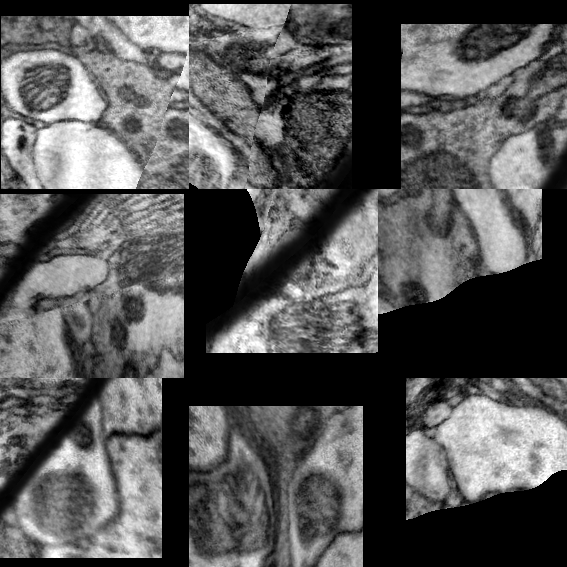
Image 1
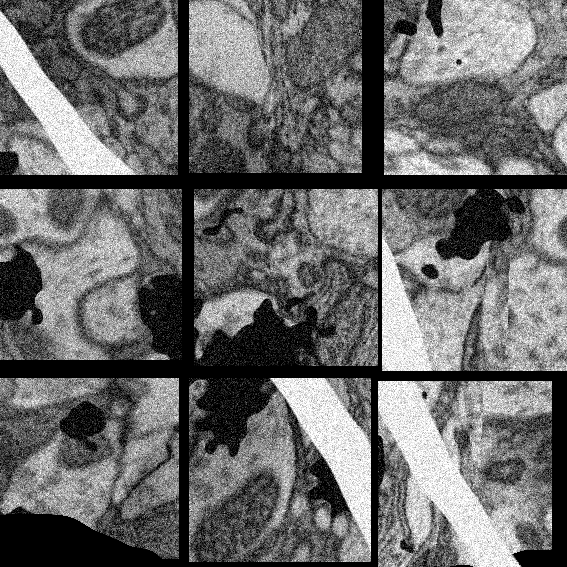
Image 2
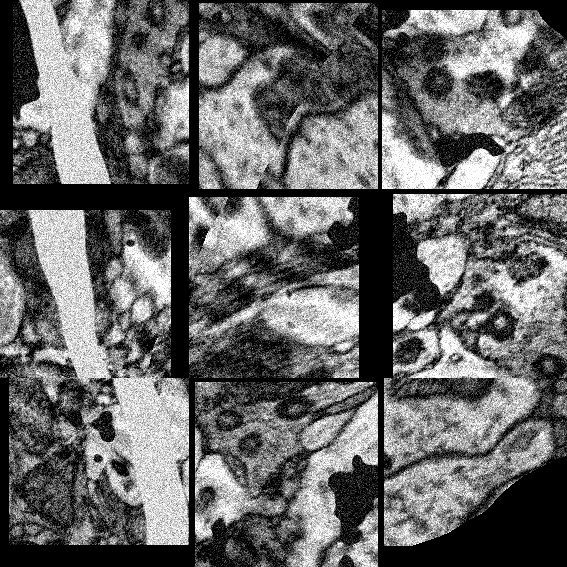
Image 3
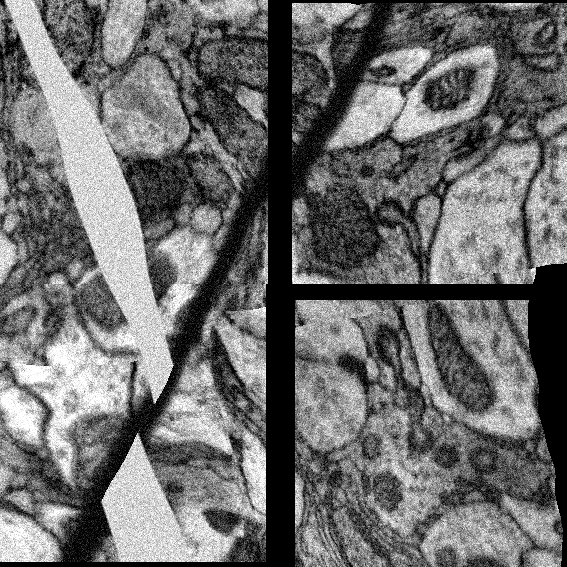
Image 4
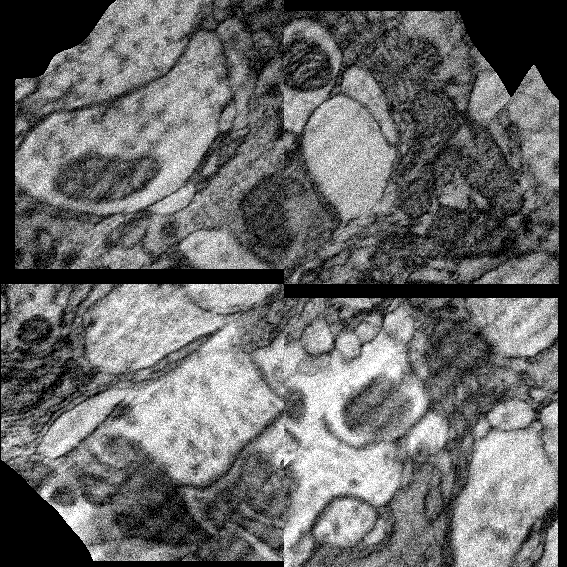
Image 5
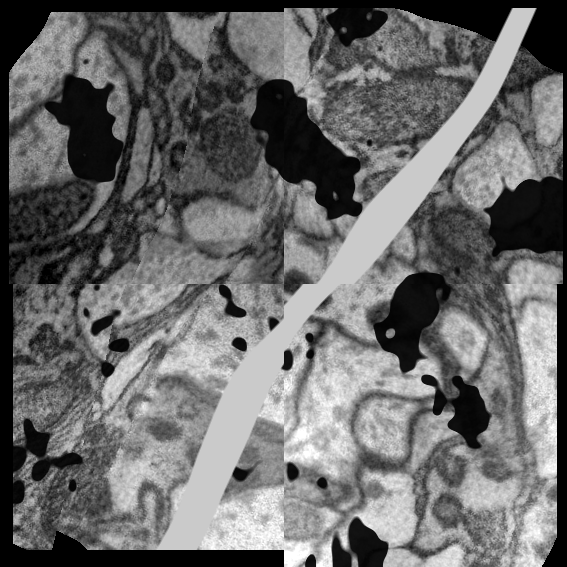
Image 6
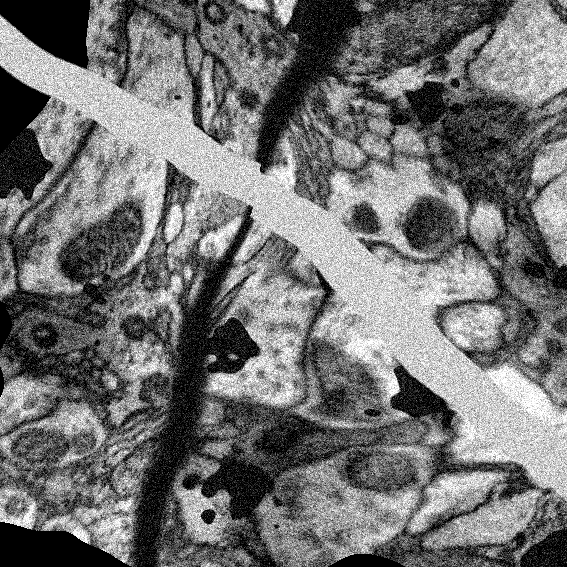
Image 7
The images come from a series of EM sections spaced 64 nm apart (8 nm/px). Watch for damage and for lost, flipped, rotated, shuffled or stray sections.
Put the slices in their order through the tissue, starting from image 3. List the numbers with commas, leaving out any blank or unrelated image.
3, 4, 1, 5, 7, 2, 6

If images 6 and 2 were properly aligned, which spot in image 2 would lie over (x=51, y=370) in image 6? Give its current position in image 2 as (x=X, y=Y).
(x=329, y=290)

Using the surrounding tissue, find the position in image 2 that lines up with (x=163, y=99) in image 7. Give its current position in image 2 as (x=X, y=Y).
(x=261, y=420)

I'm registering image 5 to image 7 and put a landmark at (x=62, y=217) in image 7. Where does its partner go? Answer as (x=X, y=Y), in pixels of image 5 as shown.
(x=87, y=132)

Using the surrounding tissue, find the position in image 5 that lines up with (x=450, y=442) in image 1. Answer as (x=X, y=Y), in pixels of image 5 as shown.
(x=529, y=450)

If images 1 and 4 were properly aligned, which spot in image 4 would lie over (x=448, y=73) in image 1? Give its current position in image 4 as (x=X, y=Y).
(x=449, y=274)

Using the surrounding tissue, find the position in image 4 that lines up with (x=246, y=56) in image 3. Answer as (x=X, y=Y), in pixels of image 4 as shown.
(x=40, y=444)

